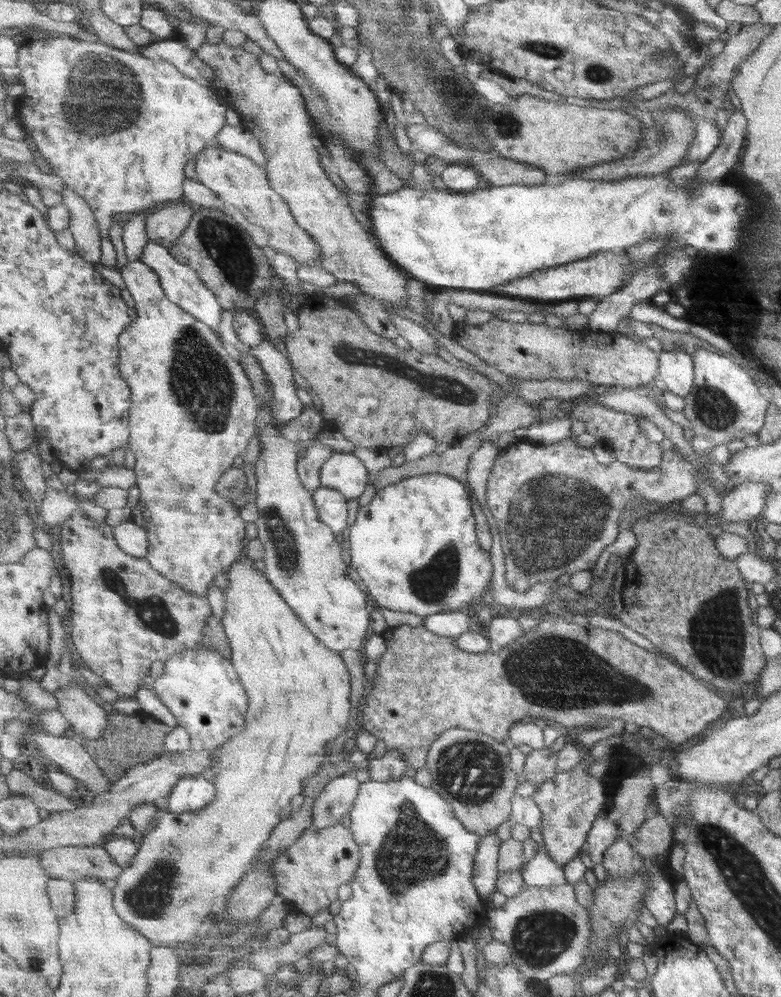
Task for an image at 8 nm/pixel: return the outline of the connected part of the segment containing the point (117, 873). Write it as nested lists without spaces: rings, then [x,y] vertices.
[[[64,846],[43,851],[44,866],[51,872],[53,878],[64,878],[78,882],[83,878],[101,878],[102,880],[117,880],[123,876],[124,867],[120,866],[113,854],[103,846]]]

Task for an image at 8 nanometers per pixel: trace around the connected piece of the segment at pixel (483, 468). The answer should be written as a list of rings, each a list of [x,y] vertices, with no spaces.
[[[485,440],[482,448],[472,456],[470,478],[468,478],[469,486],[478,498],[478,502],[480,502],[482,508],[484,508],[484,514],[488,516],[488,522],[492,526],[492,534],[494,534],[494,530],[496,532],[499,531],[499,526],[488,505],[488,482],[495,465],[496,457],[501,450],[502,448],[496,447],[491,442]]]

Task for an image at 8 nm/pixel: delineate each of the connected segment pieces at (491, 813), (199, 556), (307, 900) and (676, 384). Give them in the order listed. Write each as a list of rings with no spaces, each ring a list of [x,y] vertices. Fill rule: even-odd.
[[[460,727],[447,730],[435,742],[427,767],[433,774],[433,789],[438,790],[455,806],[458,818],[467,826],[468,831],[484,838],[496,833],[514,814],[513,800],[520,780],[509,764],[510,757],[506,755],[503,742],[500,744],[493,736]],[[493,748],[504,757],[500,757]]]
[[[135,260],[130,261],[123,268],[121,274],[123,275],[127,288],[135,299],[136,308],[139,312],[137,320],[124,332],[124,338],[120,338],[122,354],[124,354],[124,362],[122,362],[122,368],[124,368],[123,376],[124,378],[128,378],[128,383],[132,386],[132,390],[134,390],[134,402],[136,402],[131,410],[132,436],[130,447],[137,456],[137,465],[134,469],[137,472],[139,482],[137,487],[141,491],[141,496],[139,505],[136,506],[133,512],[132,520],[136,521],[148,531],[151,545],[150,555],[146,556],[146,558],[152,564],[152,568],[162,573],[165,578],[170,578],[172,582],[182,585],[184,590],[188,590],[192,594],[198,594],[202,598],[207,598],[208,589],[216,584],[216,576],[230,572],[232,566],[236,565],[236,562],[243,556],[247,522],[242,518],[240,509],[238,509],[238,506],[233,501],[234,498],[228,498],[220,494],[217,486],[224,474],[235,466],[238,457],[246,454],[252,439],[257,435],[261,400],[257,397],[254,383],[248,377],[243,363],[236,360],[232,350],[226,347],[222,339],[219,338],[218,332],[208,323],[196,318],[196,315],[184,310],[183,306],[172,302],[172,299],[168,298],[167,291],[163,287],[161,276],[155,269],[148,266],[148,263],[142,260]]]
[[[343,823],[321,828],[322,830],[310,829],[296,844],[289,846],[284,854],[275,860],[275,875],[277,878],[278,892],[286,899],[290,912],[305,913],[310,917],[318,916],[320,912],[329,910],[330,906],[340,900],[340,888],[344,884],[351,884],[359,873],[359,868],[363,864],[363,852],[356,841],[355,834],[351,827],[344,826]]]
[[[662,351],[660,353],[660,379],[668,389],[680,396],[690,396],[696,387],[696,361],[688,351]]]

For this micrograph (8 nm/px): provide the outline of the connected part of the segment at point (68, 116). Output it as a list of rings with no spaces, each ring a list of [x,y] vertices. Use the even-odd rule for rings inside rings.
[[[50,34],[49,39],[30,40],[19,50],[19,68],[22,70],[21,83],[26,89],[23,96],[18,98],[18,107],[22,109],[22,123],[25,129],[31,132],[40,153],[52,166],[52,169],[60,175],[74,192],[83,196],[87,203],[93,208],[99,222],[99,228],[103,239],[103,262],[102,264],[115,268],[119,265],[119,254],[115,243],[112,241],[110,231],[117,216],[127,218],[132,214],[147,212],[156,208],[156,204],[172,204],[185,200],[187,182],[187,166],[192,160],[196,160],[210,146],[218,146],[218,137],[223,133],[224,127],[228,124],[229,104],[218,94],[218,90],[212,86],[197,82],[194,78],[189,78],[183,74],[175,64],[168,61],[154,61],[147,58],[142,53],[134,53],[122,50],[119,47],[110,46],[100,40],[88,42],[77,39],[73,36],[63,36],[60,34]]]

